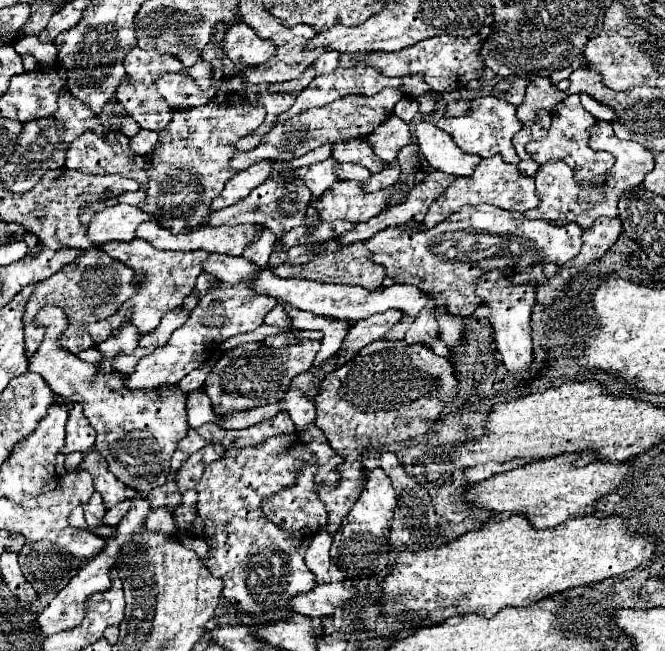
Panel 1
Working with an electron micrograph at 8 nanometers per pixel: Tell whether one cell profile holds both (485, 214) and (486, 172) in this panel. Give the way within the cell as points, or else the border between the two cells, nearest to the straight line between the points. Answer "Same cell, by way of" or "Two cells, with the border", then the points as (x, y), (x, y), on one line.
Two cells, with the border (433, 228), (440, 224), (440, 222), (447, 220), (448, 216), (451, 216), (454, 212), (467, 205), (491, 204), (502, 210), (524, 213)

